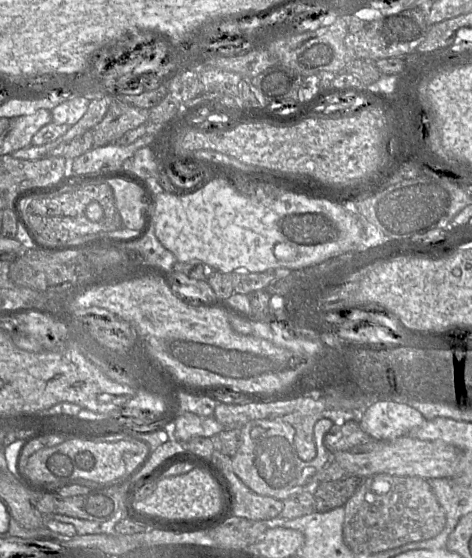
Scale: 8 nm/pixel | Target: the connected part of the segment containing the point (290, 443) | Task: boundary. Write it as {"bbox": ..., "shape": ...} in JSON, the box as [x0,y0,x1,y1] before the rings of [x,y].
{"bbox":[232,418,333,500],"shape":[[[328,418],[319,419],[314,426],[314,441],[316,456],[311,461],[303,461],[295,448],[295,428],[283,421],[269,419],[253,420],[241,427],[239,447],[232,457],[232,467],[235,474],[242,482],[257,494],[271,496],[279,500],[285,500],[291,495],[307,490],[308,483],[317,471],[321,470],[330,459],[330,452],[324,445],[324,436],[332,428],[333,422]]]}

